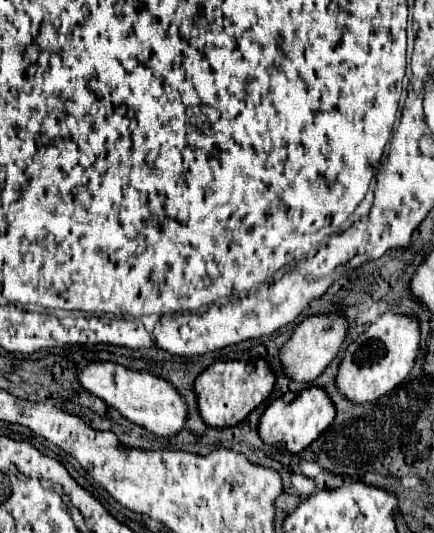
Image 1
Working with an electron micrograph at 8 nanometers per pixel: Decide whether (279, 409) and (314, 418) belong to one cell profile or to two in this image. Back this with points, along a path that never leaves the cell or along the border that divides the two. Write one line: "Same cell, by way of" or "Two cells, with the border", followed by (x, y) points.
Same cell, by way of (289, 431), (310, 424)

